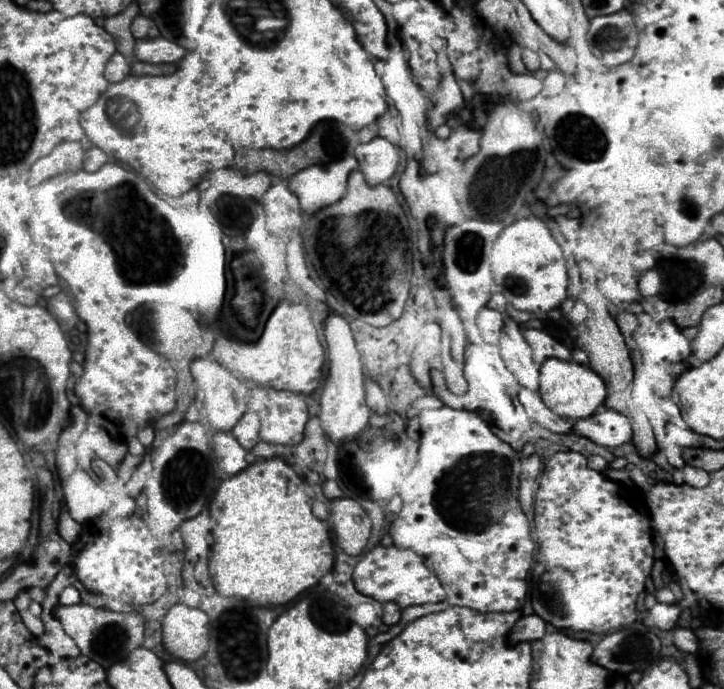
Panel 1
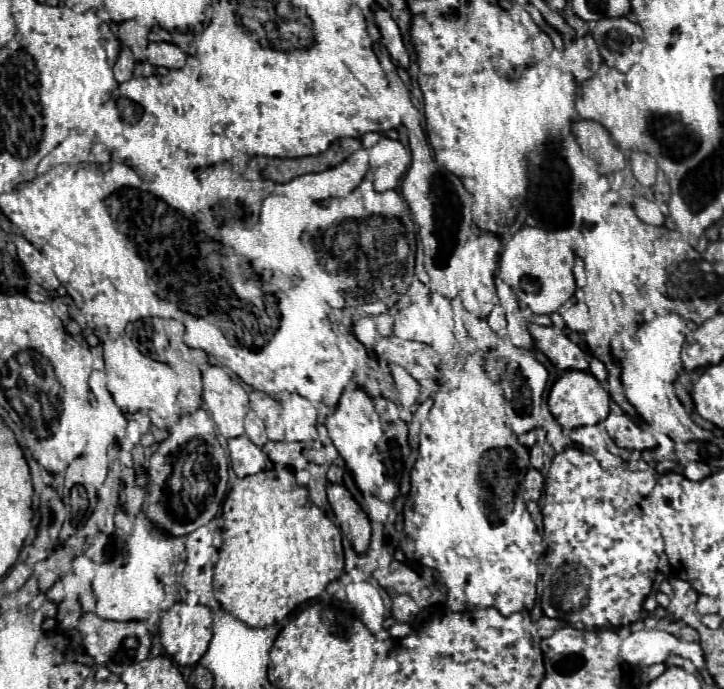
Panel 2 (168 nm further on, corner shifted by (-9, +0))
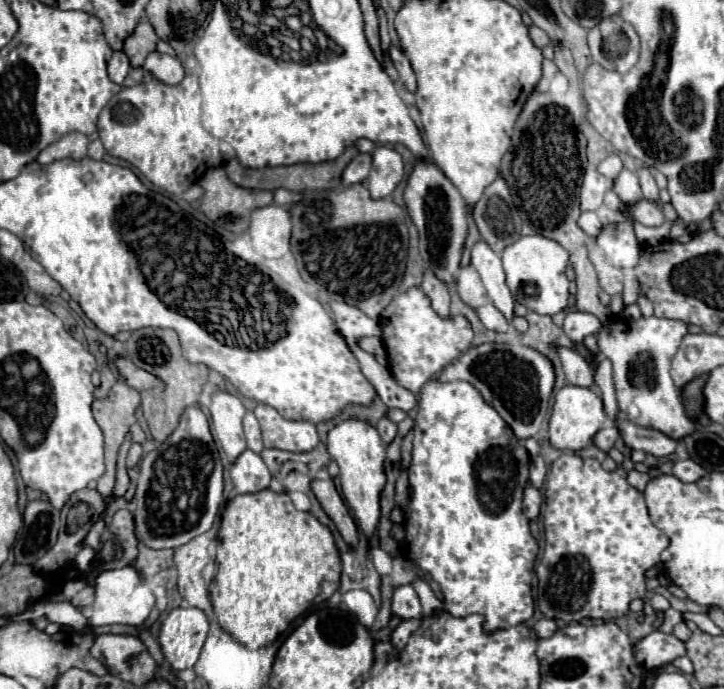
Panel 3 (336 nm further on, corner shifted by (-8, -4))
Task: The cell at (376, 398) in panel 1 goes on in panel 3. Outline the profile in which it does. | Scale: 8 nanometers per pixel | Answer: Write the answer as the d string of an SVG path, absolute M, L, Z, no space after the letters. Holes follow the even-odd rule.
M381 417L377 421L377 431L379 431L381 439L385 441L385 445L389 445L393 441L393 437L397 435L397 423L393 423L389 417Z

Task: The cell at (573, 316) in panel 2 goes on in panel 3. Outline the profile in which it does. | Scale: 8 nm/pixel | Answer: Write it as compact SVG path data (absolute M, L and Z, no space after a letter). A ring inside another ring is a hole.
M569 311L563 325L565 335L579 343L585 335L593 333L599 339L599 349L613 363L613 381L617 389L619 407L629 415L629 421L641 427L657 429L675 441L691 435L695 431L693 421L687 419L679 389L675 387L669 369L671 359L675 357L681 339L687 335L687 323L675 319L659 319L659 317L639 317L639 319L617 319L613 317L607 327L591 313Z

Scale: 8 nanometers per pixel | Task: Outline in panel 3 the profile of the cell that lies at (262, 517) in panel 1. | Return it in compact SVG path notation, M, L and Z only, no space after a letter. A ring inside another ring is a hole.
M261 489L229 499L221 511L215 577L209 583L215 617L229 635L253 647L265 647L311 605L327 601L339 589L341 559L331 531L311 513L297 511L289 493Z

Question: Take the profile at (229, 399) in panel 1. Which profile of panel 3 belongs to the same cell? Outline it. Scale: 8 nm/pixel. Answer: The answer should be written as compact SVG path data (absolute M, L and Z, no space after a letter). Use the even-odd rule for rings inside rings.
M217 389L211 393L209 411L215 433L223 445L223 451L227 453L229 461L233 461L237 455L245 451L245 435L241 421L247 409L239 397Z

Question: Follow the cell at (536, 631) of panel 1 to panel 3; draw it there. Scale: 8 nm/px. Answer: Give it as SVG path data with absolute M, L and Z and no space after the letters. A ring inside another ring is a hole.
M541 619L541 621L535 623L535 633L537 633L537 637L541 637L541 639L551 637L551 635L555 633L555 629L557 629L557 623L555 623L553 619Z

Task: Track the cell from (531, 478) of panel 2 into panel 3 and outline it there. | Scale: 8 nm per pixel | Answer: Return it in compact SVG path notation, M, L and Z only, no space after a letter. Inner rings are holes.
M529 483L527 487L525 487L525 499L523 499L523 513L529 517L529 519L537 519L537 515L539 515L539 507L541 507L541 495L539 495L539 491Z

